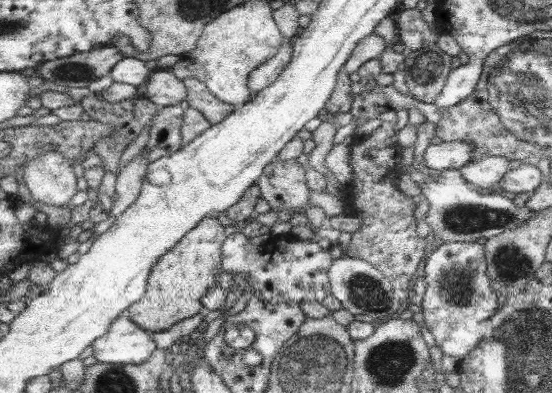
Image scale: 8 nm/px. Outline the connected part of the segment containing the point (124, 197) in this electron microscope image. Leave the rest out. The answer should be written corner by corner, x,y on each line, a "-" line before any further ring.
142,151
139,156
130,161
128,166
120,170
117,175
115,201
112,202
108,213
111,218
120,218
128,207
141,197
149,165
150,163
144,159
144,151

